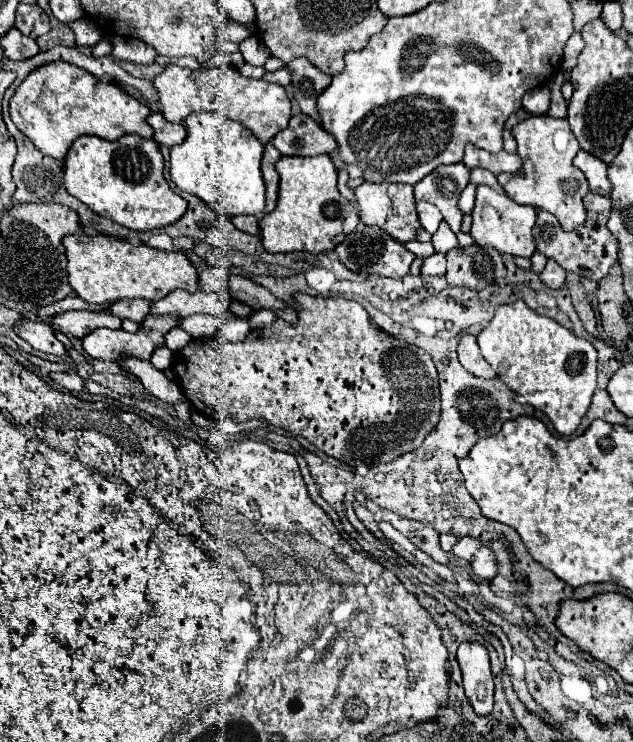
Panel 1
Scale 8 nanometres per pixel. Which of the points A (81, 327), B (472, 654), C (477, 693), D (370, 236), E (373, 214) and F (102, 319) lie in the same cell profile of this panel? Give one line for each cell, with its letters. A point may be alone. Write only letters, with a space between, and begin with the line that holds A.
A F
B C
D
E

